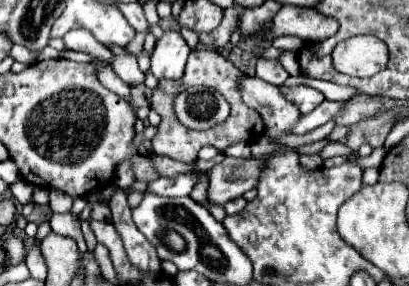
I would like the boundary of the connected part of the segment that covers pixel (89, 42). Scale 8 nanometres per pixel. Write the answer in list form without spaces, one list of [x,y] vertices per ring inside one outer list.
[[[78,28],[78,30],[70,30],[68,34],[64,34],[64,44],[66,48],[70,50],[82,50],[82,52],[90,52],[106,62],[112,62],[112,52],[108,48],[104,48],[102,44],[98,44],[98,40],[88,34],[84,28]]]

